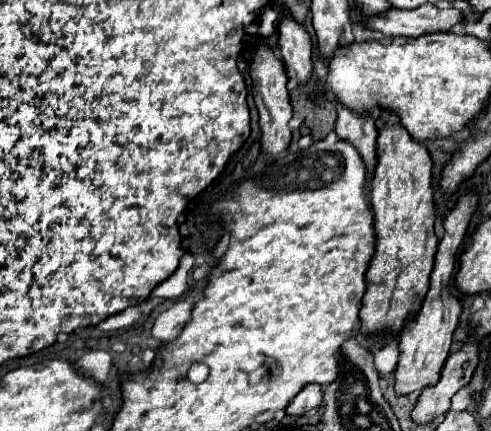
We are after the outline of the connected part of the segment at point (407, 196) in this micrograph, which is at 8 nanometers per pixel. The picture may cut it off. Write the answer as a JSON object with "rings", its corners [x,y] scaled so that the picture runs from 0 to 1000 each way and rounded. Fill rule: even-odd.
{"rings":[[[686,237],[686,288],[682,288],[682,306],[686,306],[686,316],[690,320],[703,320],[703,325],[711,325],[711,329],[719,329],[719,339],[727,339],[727,348],[731,348],[731,357],[735,357],[735,367],[743,367],[743,381],[747,381],[747,394],[752,394],[752,413],[760,408],[760,418],[756,418],[756,436],[752,436],[752,469],[756,469],[756,483],[760,483],[760,497],[764,497],[764,543],[768,543],[768,580],[764,580],[764,594],[760,594],[760,603],[756,603],[756,613],[752,613],[752,626],[747,626],[747,677],[743,677],[743,687],[739,687],[739,701],[735,701],[735,747],[739,747],[739,756],[735,756],[735,770],[739,775],[764,775],[764,770],[776,770],[776,766],[796,766],[796,780],[800,775],[809,775],[817,761],[821,761],[821,752],[849,724],[849,710],[853,710],[853,701],[857,701],[857,691],[870,682],[870,673],[874,673],[874,640],[878,640],[878,631],[882,631],[882,603],[886,603],[886,585],[890,585],[890,571],[894,571],[894,552],[890,552],[890,543],[886,543],[886,464],[882,464],[882,371],[878,371],[878,362],[874,362],[874,353],[870,353],[870,343],[866,339],[857,339],[821,292],[817,292],[817,283],[813,283],[813,274],[804,269],[804,265],[796,265],[792,255],[780,255],[776,251],[776,265],[772,265],[772,297],[764,302],[764,269],[760,265],[723,265],[719,255],[711,255],[707,246],[699,246],[695,237]],[[764,320],[768,320],[768,385],[764,385]],[[760,385],[764,385],[764,394],[760,394]]]}

